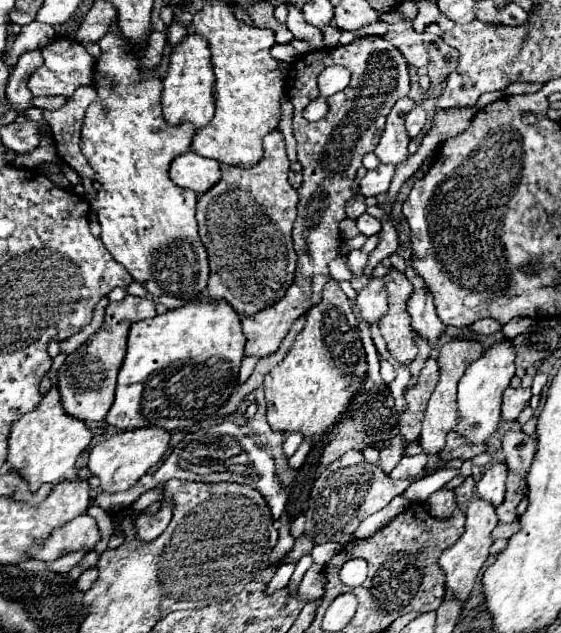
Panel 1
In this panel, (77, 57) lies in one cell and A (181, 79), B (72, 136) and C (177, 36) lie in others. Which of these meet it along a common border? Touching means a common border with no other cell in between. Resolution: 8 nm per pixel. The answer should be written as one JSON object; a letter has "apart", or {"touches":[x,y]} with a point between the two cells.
{"A":"apart","B":{"touches":[79,87]},"C":"apart"}

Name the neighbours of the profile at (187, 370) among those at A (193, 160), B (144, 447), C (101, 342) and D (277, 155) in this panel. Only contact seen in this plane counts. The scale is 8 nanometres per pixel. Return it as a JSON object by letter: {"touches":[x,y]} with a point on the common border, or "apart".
{"A":"apart","B":{"touches":[146,427]},"C":{"touches":[123,360]},"D":{"touches":[230,305]}}

